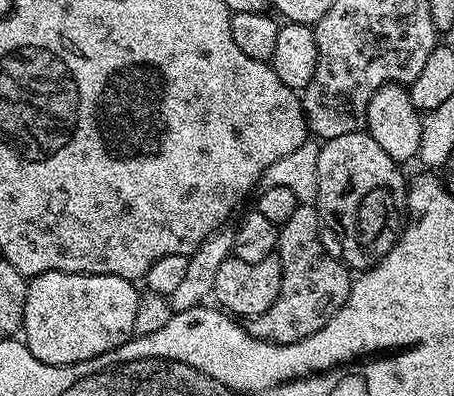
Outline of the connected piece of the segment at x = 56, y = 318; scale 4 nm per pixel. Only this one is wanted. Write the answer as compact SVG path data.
M50 270L37 278L29 279L26 287L26 303L24 304L24 320L22 330L27 348L49 366L67 366L84 360L92 360L101 354L115 350L135 337L136 304L139 287L129 278L108 276L107 274L65 274Z

